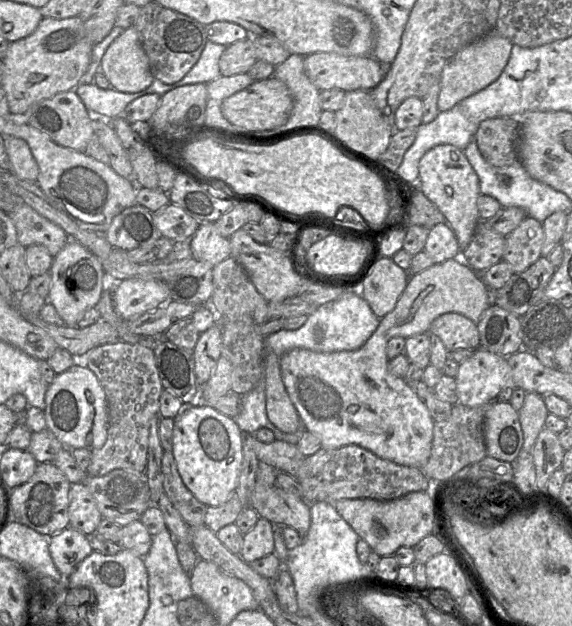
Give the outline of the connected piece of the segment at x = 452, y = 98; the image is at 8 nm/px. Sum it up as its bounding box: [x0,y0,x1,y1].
[437,30,513,112]

